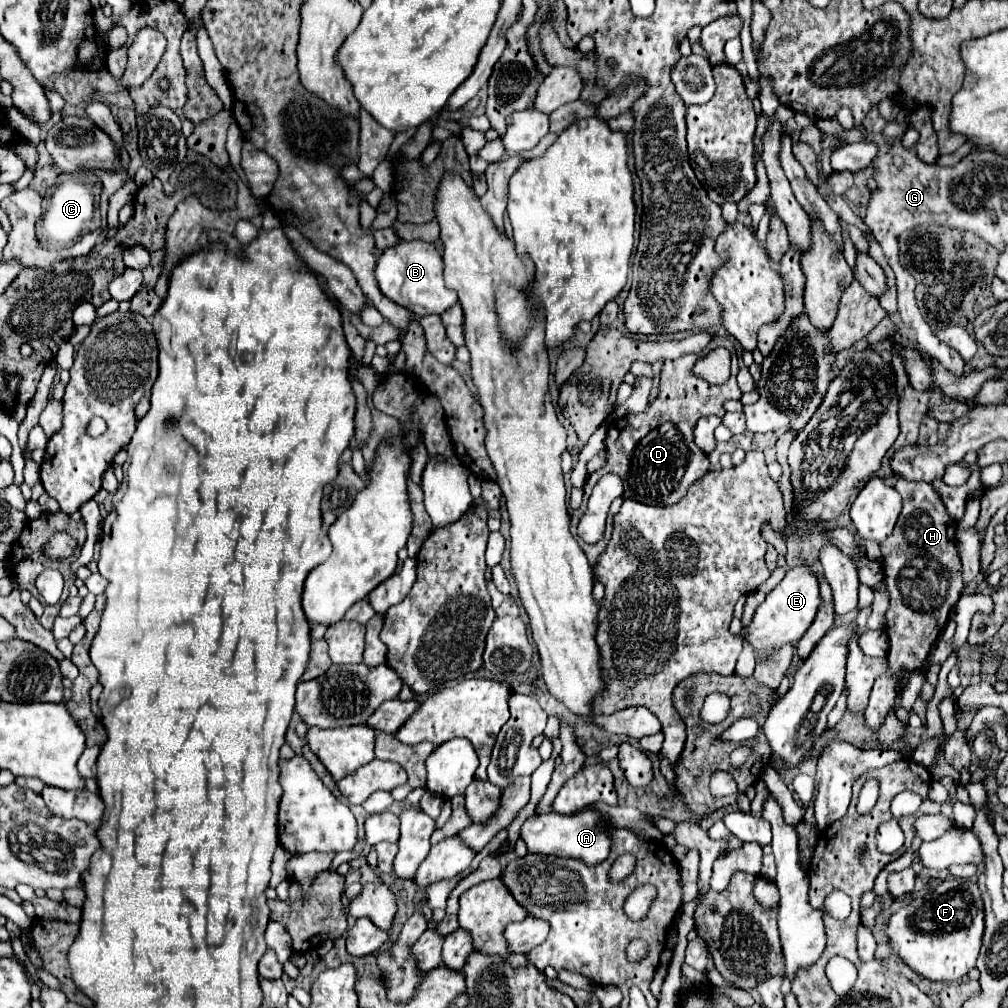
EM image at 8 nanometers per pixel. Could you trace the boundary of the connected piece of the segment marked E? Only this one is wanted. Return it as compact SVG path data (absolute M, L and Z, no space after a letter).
M805 565L791 569L785 575L785 579L767 595L767 599L755 609L751 623L743 631L743 637L753 647L755 659L757 661L771 659L783 645L787 643L795 645L803 637L803 633L809 629L809 625L813 623L819 605L821 605L821 595L819 595L817 575L809 573Z

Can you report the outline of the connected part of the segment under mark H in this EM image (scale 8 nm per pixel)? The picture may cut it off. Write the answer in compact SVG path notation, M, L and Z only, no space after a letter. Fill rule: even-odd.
M897 479L895 489L903 497L903 511L893 533L881 543L881 563L887 591L891 591L891 605L887 609L885 631L889 635L889 671L883 673L871 691L865 711L865 725L879 729L887 713L895 707L895 699L905 689L911 673L927 671L933 643L939 639L943 625L957 603L963 581L961 561L955 547L955 521L949 517L941 497L931 483ZM915 561L923 561L921 565Z

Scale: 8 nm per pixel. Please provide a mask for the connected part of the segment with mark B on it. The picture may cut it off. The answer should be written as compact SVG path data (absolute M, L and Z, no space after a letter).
M401 239L397 245L381 251L377 257L375 277L379 283L379 289L385 297L389 297L393 303L409 309L415 315L429 315L437 313L441 315L451 305L457 303L455 293L447 291L443 285L443 259L439 257L439 251L435 245L425 241L405 241Z

